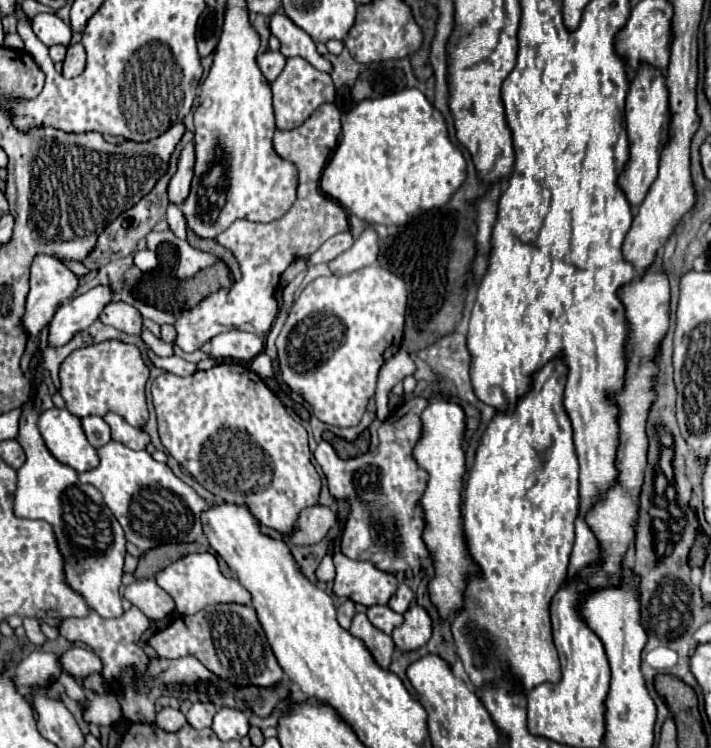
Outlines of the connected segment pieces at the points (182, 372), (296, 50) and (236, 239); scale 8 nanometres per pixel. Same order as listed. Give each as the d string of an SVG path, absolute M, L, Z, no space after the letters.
M149 350L149 360L155 368L161 368L165 372L171 372L171 374L177 374L177 376L191 376L197 372L197 364L193 362L187 362L179 356L173 356L173 360L163 360L159 356L155 356L153 350Z
M273 14L273 18L271 18L271 34L279 38L279 42L281 42L281 54L285 54L287 58L303 56L317 70L323 70L323 72L331 72L333 70L331 62L327 62L317 52L315 42L311 40L311 36L305 30L301 30L299 26L295 26L287 16Z
M335 104L319 106L313 116L299 128L291 132L275 132L273 146L285 160L291 160L299 168L299 188L297 200L293 208L283 216L283 220L275 220L269 224L253 224L249 220L237 220L227 230L223 230L215 240L229 248L241 268L241 280L235 282L227 296L207 296L189 312L185 310L177 322L177 338L175 344L181 346L185 352L201 350L205 342L213 336L229 330L245 330L263 336L263 322L273 322L277 316L277 300L275 300L275 286L283 270L299 256L311 256L327 238L337 232L349 230L347 214L335 200L327 198L321 188L321 174L327 164L329 154L337 148L341 134L341 112Z

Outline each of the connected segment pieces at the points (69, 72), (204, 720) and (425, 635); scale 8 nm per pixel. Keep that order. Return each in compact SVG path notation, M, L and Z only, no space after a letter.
M71 44L67 46L67 56L63 60L63 76L73 78L79 76L85 68L85 48L83 44Z
M195 702L195 704L191 706L191 710L187 712L187 722L189 722L193 728L197 728L197 730L207 728L207 726L211 726L211 720L213 720L215 712L217 712L217 708L215 708L211 702L209 702L209 704Z
M415 602L405 612L405 622L393 630L395 648L401 652L411 652L427 644L431 638L431 618L429 614L417 606Z

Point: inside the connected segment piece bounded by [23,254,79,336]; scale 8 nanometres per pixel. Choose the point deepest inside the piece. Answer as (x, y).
(52, 282)

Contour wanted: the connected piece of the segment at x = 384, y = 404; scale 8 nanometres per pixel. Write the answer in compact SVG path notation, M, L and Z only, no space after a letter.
M399 350L381 366L375 391L376 417L380 421L384 422L390 415L388 397L391 388L397 382L401 382L405 376L411 376L413 372L415 372L415 364L405 350Z

